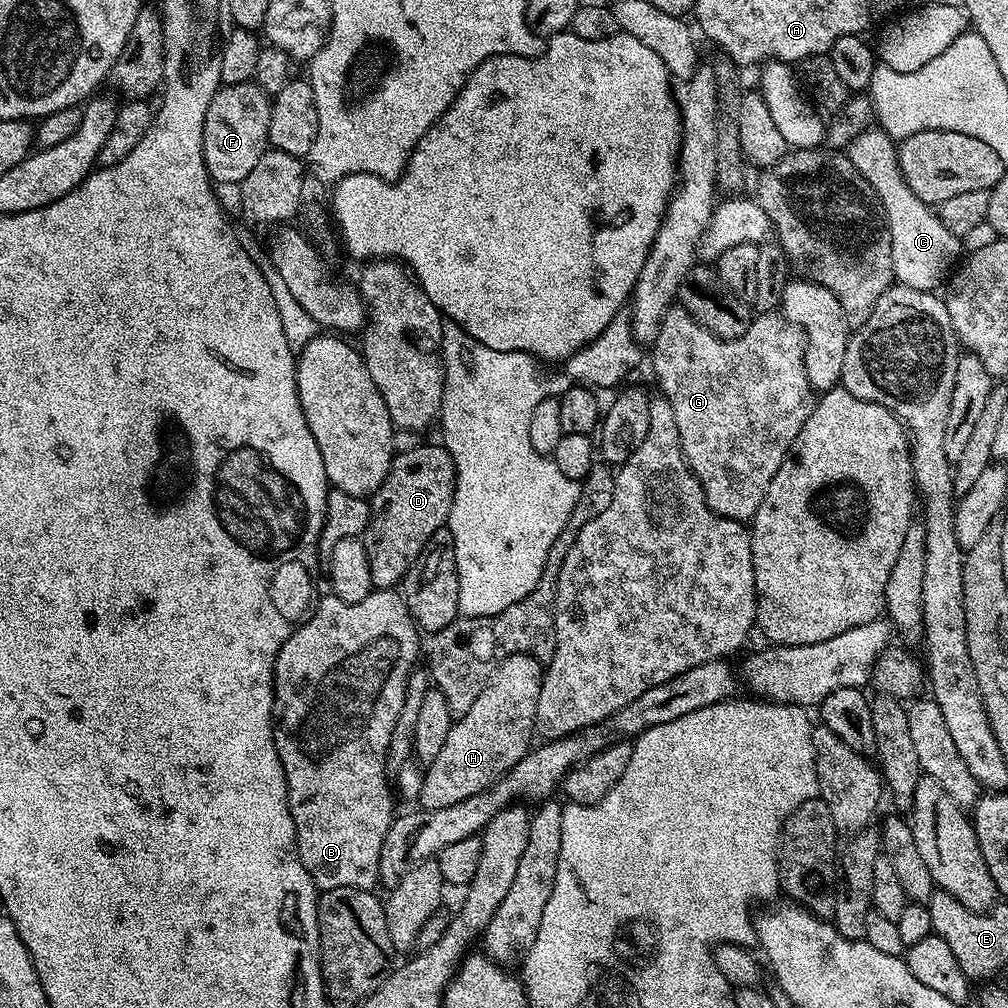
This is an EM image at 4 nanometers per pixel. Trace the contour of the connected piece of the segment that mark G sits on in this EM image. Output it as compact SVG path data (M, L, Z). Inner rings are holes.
M673 306L662 318L658 338L650 346L652 372L660 383L659 395L674 410L678 438L684 460L696 475L710 510L718 516L741 522L756 515L778 466L786 458L789 446L798 438L798 430L810 418L817 397L806 378L804 332L780 314L760 314L742 334L742 338L723 340L706 330L685 308Z

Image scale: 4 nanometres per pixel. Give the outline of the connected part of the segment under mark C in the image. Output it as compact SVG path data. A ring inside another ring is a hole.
M867 128L851 141L846 155L858 172L866 178L877 196L877 203L880 205L881 213L888 226L888 233L891 234L892 271L895 279L906 285L907 288L923 292L939 289L938 286L944 278L946 280L953 271L958 254L961 255L962 240L961 237L950 234L950 230L943 226L939 215L910 189L909 183L906 182L905 176L902 174L899 149L895 140L884 129Z

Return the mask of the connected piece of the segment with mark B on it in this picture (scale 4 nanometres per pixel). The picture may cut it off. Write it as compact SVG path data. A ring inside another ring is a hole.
M390 588L373 590L368 597L353 604L347 604L342 598L333 594L322 596L315 601L308 619L304 621L301 628L296 629L295 634L284 643L282 650L276 655L276 665L272 675L272 691L274 693L272 697L272 737L274 746L278 750L278 758L282 762L282 770L286 774L288 805L290 814L294 818L294 830L296 831L296 849L302 858L302 866L306 866L317 889L354 886L372 890L377 887L380 879L378 862L382 854L382 842L386 842L386 830L390 830L394 819L394 811L392 812L394 792L390 787L390 773L384 766L384 759L388 757L390 734L394 730L394 722L398 722L398 714L402 714L402 706L408 693L408 675L417 667L416 655L419 652L421 655L422 652L422 636L399 591Z

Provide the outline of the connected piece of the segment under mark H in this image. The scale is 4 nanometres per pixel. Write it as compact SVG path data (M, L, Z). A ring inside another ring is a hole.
M524 654L507 656L497 663L495 673L489 676L486 686L482 686L478 698L474 698L474 706L470 706L466 714L459 716L453 723L450 734L446 734L446 742L442 745L438 758L427 761L418 801L420 808L442 810L442 806L454 806L454 802L462 802L462 798L474 798L474 794L492 787L529 752L534 744L532 736L536 732L538 694L544 673L541 661Z

